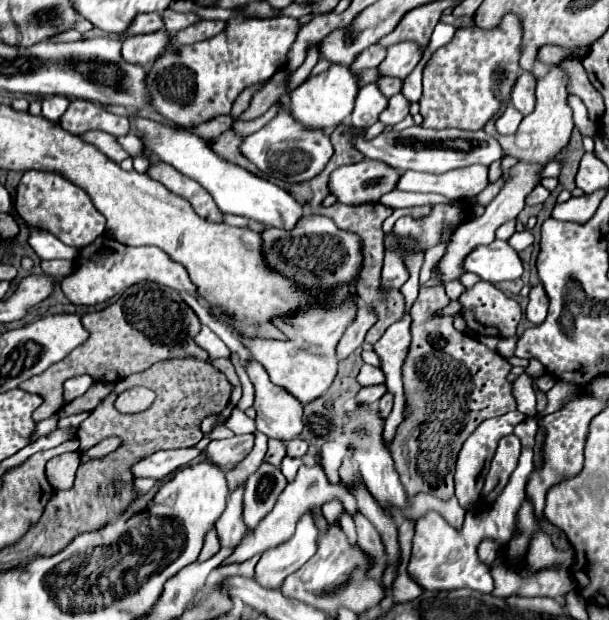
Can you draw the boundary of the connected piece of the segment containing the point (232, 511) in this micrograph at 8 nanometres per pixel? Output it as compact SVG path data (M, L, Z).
M240 484L236 490L232 490L232 494L228 496L228 506L216 522L216 530L218 530L222 546L234 548L248 530L248 528L244 528L244 520L242 520L242 512L244 512L242 498L244 498L244 484Z

